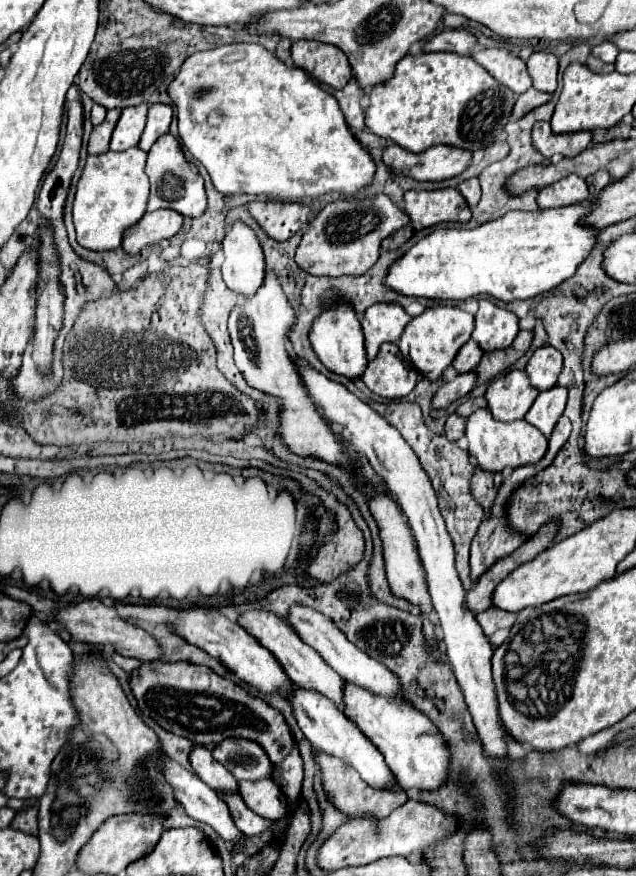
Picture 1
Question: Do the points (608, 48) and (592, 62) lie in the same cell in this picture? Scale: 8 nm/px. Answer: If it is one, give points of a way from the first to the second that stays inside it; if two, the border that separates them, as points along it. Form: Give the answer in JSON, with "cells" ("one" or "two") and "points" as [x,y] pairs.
{"cells":"two","points":[[590,54],[601,59],[603,63],[614,64]]}

